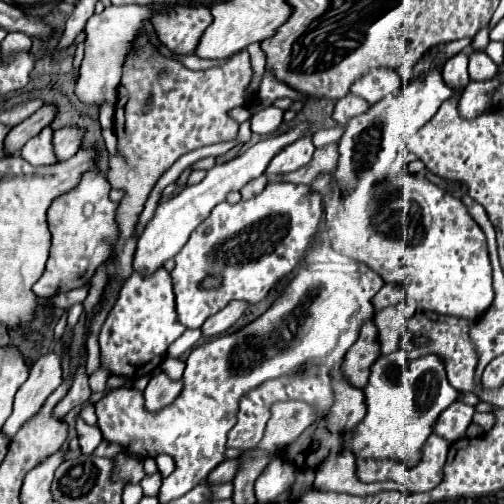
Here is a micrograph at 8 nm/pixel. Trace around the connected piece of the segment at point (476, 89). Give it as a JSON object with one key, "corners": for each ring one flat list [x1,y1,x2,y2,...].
{"corners":[[494,76,492,80,486,80,486,82,470,82,462,96,460,96,460,102,458,102,458,114,462,118,476,118,480,116,482,112,486,112,492,102,490,102,490,94,492,90,500,84,500,78]]}

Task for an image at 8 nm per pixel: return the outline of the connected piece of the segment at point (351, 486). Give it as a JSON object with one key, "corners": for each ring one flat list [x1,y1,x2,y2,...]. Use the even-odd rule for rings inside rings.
{"corners":[[342,451,337,455,326,458,316,470,316,488,322,491,348,492,354,496,372,496,384,490,398,490,402,492,404,486,398,482,372,482,364,484,356,478,354,471,356,458,349,451]]}

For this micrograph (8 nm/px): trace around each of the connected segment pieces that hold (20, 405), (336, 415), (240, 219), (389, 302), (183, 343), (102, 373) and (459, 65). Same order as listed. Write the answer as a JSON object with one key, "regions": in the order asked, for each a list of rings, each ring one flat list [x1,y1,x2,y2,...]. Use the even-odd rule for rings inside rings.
{"regions":[[[50,352,36,360,36,364,30,370,30,378,20,386,16,400,14,400,14,412,6,420,2,432,8,440,14,438,14,434,26,424,26,420,34,418,46,398,62,384,62,366,60,358]],[[338,380,336,384,336,396,334,396,334,410,332,416,332,428,342,432,342,430,352,430,359,424,366,415,366,402,364,402,364,392,361,389,350,386,348,382]],[[268,182,264,192,252,200,218,204,176,254,172,280,178,320,186,328,200,328,208,316,222,310,230,300,248,300,252,304,264,300,276,280,302,264,322,218,322,194,310,192,310,186,292,182],[208,274,220,274,224,278,222,288,198,288,198,282]],[[384,284,382,290,372,298,372,306,376,312,380,312,382,308,388,308,388,306,394,306,398,302,404,300,404,292,400,286,390,286,390,284]],[[186,330,174,344,170,344,170,348,168,348,168,356,172,356,172,358,180,358,186,350,194,348,194,346,198,344,198,340,200,340,200,330]],[[100,360,98,368,96,368,96,370,90,374,90,378,88,378,92,392,104,392,108,378,110,378,110,374,106,372,106,368,102,368,102,360]],[[460,52,460,54,452,56,446,62,446,66,444,66,444,80,446,80,446,84,452,86,452,88,464,88,470,82,466,66,468,66,468,54,466,52]]]}

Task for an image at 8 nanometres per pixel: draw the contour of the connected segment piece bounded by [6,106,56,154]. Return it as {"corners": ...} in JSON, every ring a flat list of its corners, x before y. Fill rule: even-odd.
{"corners":[[42,106,38,112,34,112,30,118,20,122,16,128,12,128,6,136,6,154,20,154,22,146,36,136,44,126,48,126,54,118,56,110,52,106]]}

